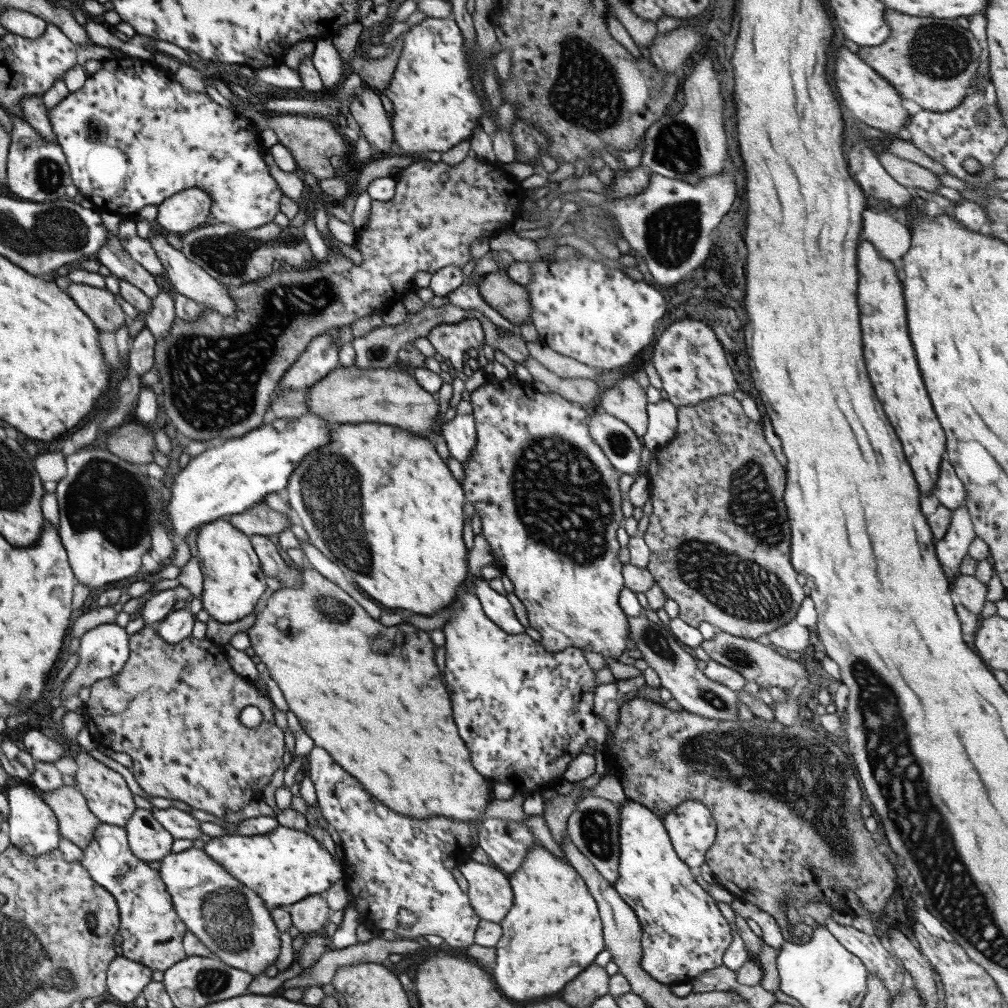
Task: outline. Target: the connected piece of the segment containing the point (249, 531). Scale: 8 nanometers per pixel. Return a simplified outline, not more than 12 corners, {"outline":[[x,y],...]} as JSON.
{"outline":[[265,502],[229,516],[245,536],[281,534],[295,520]]}

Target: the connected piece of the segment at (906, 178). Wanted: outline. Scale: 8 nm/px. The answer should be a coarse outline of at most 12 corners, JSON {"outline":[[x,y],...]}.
{"outline":[[889,150],[879,156],[885,172],[905,188],[937,192],[939,176]]}

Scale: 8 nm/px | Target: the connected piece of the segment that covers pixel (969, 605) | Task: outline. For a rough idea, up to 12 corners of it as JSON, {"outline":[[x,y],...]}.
{"outline":[[973,576],[951,582],[951,596],[981,614],[987,584]]}

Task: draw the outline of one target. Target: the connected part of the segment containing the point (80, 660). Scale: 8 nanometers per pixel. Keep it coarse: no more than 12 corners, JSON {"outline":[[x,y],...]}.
{"outline":[[99,624],[79,638],[77,666],[61,696],[115,676],[129,636]]}

